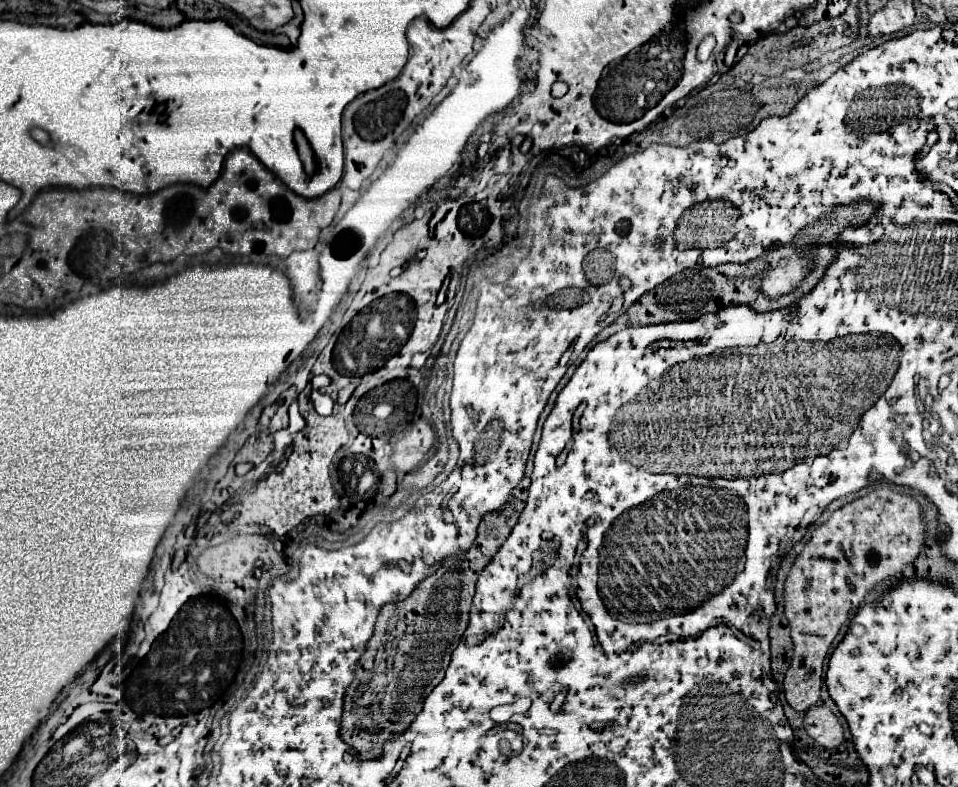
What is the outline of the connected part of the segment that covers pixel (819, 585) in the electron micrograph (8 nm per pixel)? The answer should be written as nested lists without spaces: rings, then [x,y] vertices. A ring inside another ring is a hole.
[[[889,488],[876,489],[835,510],[827,522],[815,528],[787,576],[785,614],[791,626],[795,654],[785,674],[785,696],[793,710],[805,712],[803,724],[807,734],[823,748],[835,748],[843,742],[843,726],[837,716],[825,706],[815,706],[819,702],[821,668],[827,650],[841,626],[859,610],[865,594],[883,580],[901,574],[917,558],[919,548],[924,546],[925,528],[921,506],[913,498],[895,494]]]

